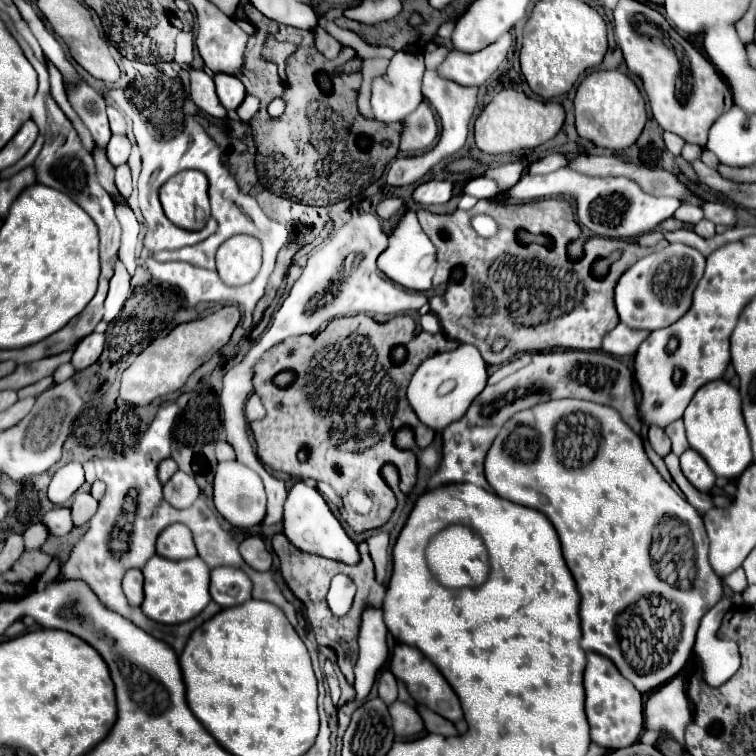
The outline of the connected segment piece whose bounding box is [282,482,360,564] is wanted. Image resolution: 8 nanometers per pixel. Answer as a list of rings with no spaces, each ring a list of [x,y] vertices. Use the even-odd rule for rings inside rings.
[[[304,482],[292,484],[292,488],[288,490],[286,504],[284,504],[284,520],[282,522],[284,522],[284,536],[290,540],[290,544],[300,548],[302,552],[318,554],[318,556],[338,560],[344,564],[360,562],[358,544],[346,534],[346,530],[336,520],[336,516],[330,512],[328,504],[324,502],[324,498],[320,496],[320,492],[316,488],[310,488]]]

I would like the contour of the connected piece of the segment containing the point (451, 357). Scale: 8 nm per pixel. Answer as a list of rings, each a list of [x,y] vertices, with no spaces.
[[[462,344],[452,352],[440,352],[424,360],[414,372],[408,386],[408,402],[416,416],[434,432],[442,432],[446,426],[466,414],[474,398],[486,388],[486,362],[480,350],[470,344]]]

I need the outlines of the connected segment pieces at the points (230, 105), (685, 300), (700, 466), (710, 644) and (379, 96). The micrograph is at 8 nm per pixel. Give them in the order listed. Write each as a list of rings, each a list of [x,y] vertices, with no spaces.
[[[216,74],[214,84],[216,84],[216,94],[226,110],[236,110],[242,104],[242,100],[246,96],[246,88],[236,76]]]
[[[668,244],[666,248],[644,256],[628,268],[616,284],[616,308],[620,322],[650,332],[670,326],[688,312],[692,292],[704,274],[704,266],[706,258],[684,244]]]
[[[688,448],[680,456],[680,466],[682,466],[684,476],[690,480],[690,484],[696,490],[706,492],[706,494],[712,490],[712,486],[716,482],[716,476],[714,476],[714,472],[710,470],[710,466],[704,462],[704,458],[696,450]]]
[[[724,598],[716,606],[712,606],[700,622],[698,638],[696,638],[696,644],[694,644],[692,662],[700,670],[702,680],[712,688],[722,686],[738,670],[736,644],[728,642],[728,640],[720,640],[716,636],[720,622],[730,608],[732,608],[732,604],[730,604],[728,598]]]
[[[398,52],[394,58],[398,58],[396,66],[390,66],[388,72],[372,82],[372,114],[378,122],[402,122],[416,106],[422,102],[420,94],[420,82],[424,76],[424,56],[422,54],[410,54],[410,52]]]

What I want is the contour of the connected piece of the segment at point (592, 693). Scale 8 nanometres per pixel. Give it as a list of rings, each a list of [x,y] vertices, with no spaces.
[[[588,652],[584,672],[586,688],[586,716],[590,724],[590,740],[608,750],[618,750],[634,744],[644,730],[644,708],[640,692],[616,670],[616,666],[594,652]]]

